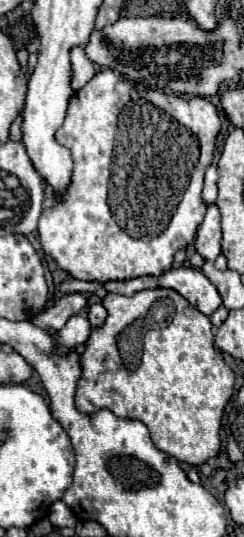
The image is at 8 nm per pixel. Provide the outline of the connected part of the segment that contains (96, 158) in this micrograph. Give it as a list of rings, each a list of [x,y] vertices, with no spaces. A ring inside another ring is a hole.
[[[111,69],[95,73],[95,77],[73,95],[65,121],[55,135],[61,145],[69,147],[75,167],[71,187],[61,201],[53,199],[49,187],[45,189],[39,219],[43,251],[71,277],[81,281],[105,283],[109,279],[131,279],[169,271],[175,251],[195,239],[197,227],[205,217],[207,207],[201,199],[203,177],[213,161],[215,139],[221,125],[223,121],[217,107],[203,97],[183,99],[151,91],[125,81]]]

